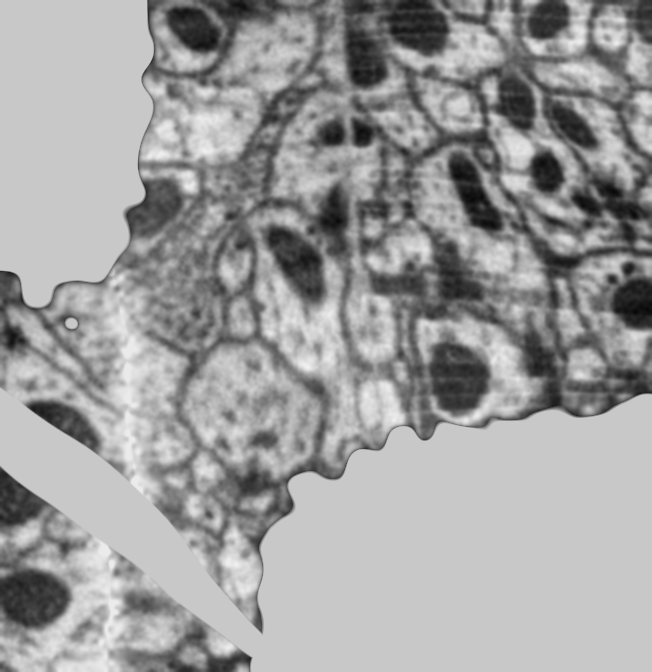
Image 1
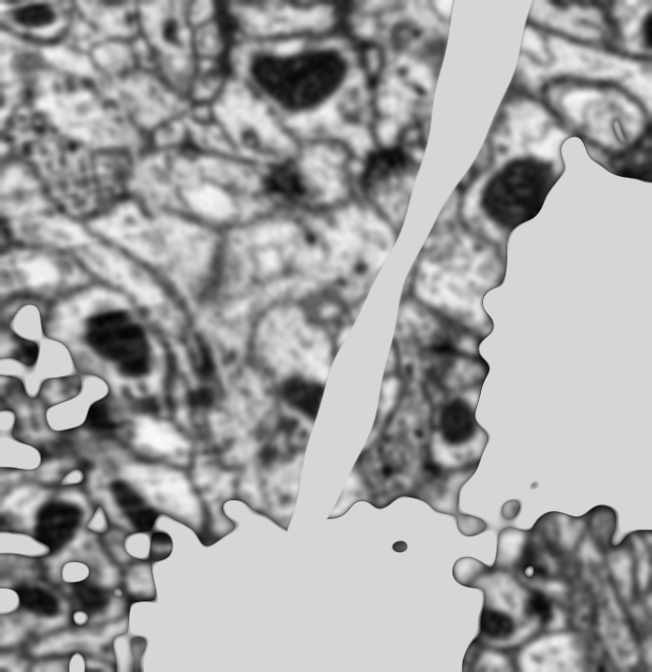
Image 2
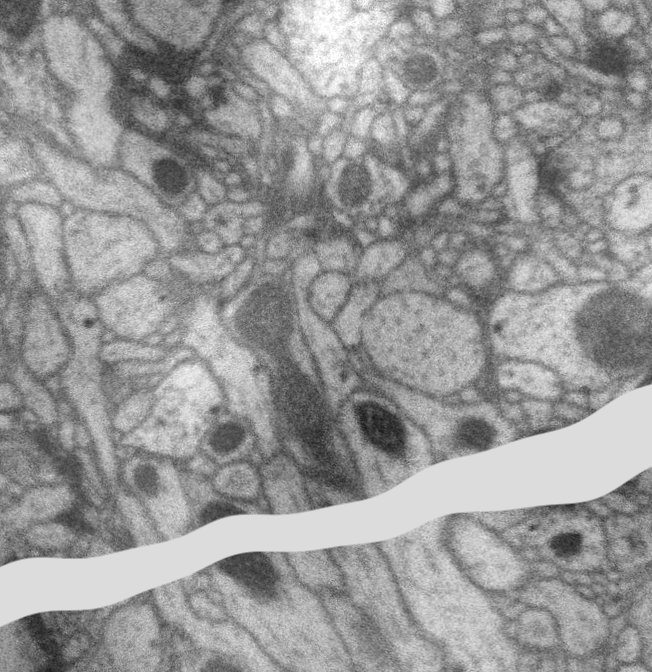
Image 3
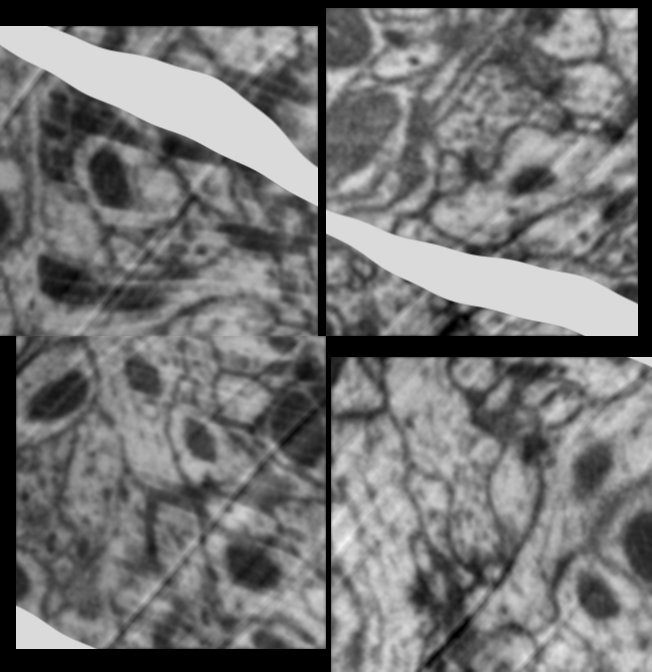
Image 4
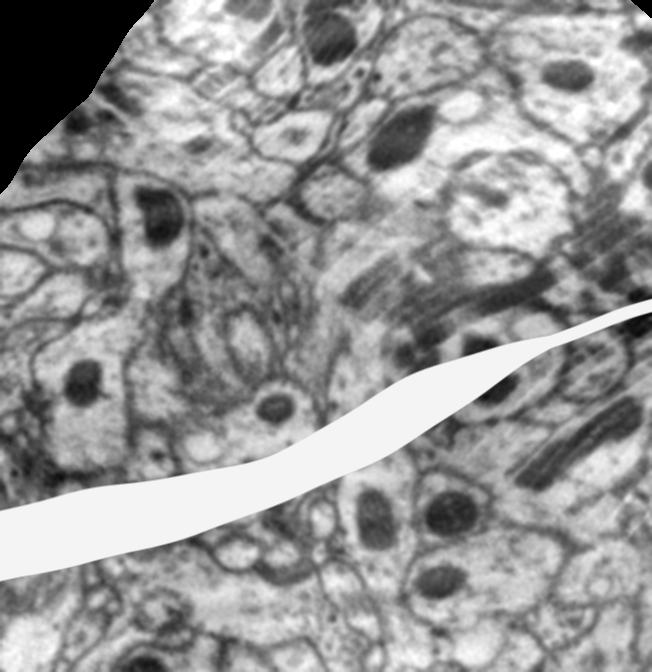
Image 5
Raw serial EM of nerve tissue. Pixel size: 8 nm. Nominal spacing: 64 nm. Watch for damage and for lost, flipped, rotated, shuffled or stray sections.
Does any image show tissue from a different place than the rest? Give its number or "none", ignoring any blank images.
3

